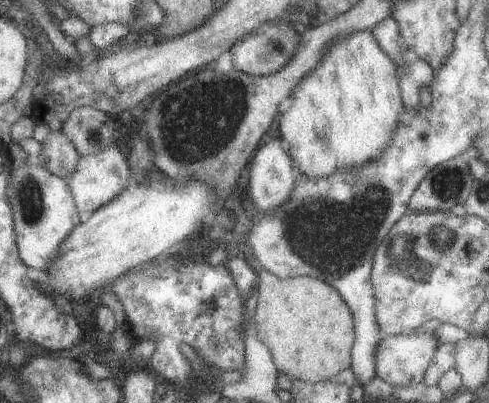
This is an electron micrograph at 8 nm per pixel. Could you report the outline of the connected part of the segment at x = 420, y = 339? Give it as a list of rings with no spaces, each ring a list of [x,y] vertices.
[[[431,331],[411,335],[383,336],[375,348],[375,376],[391,386],[417,385],[422,381],[423,373],[431,361],[431,355],[438,347],[439,345]]]

